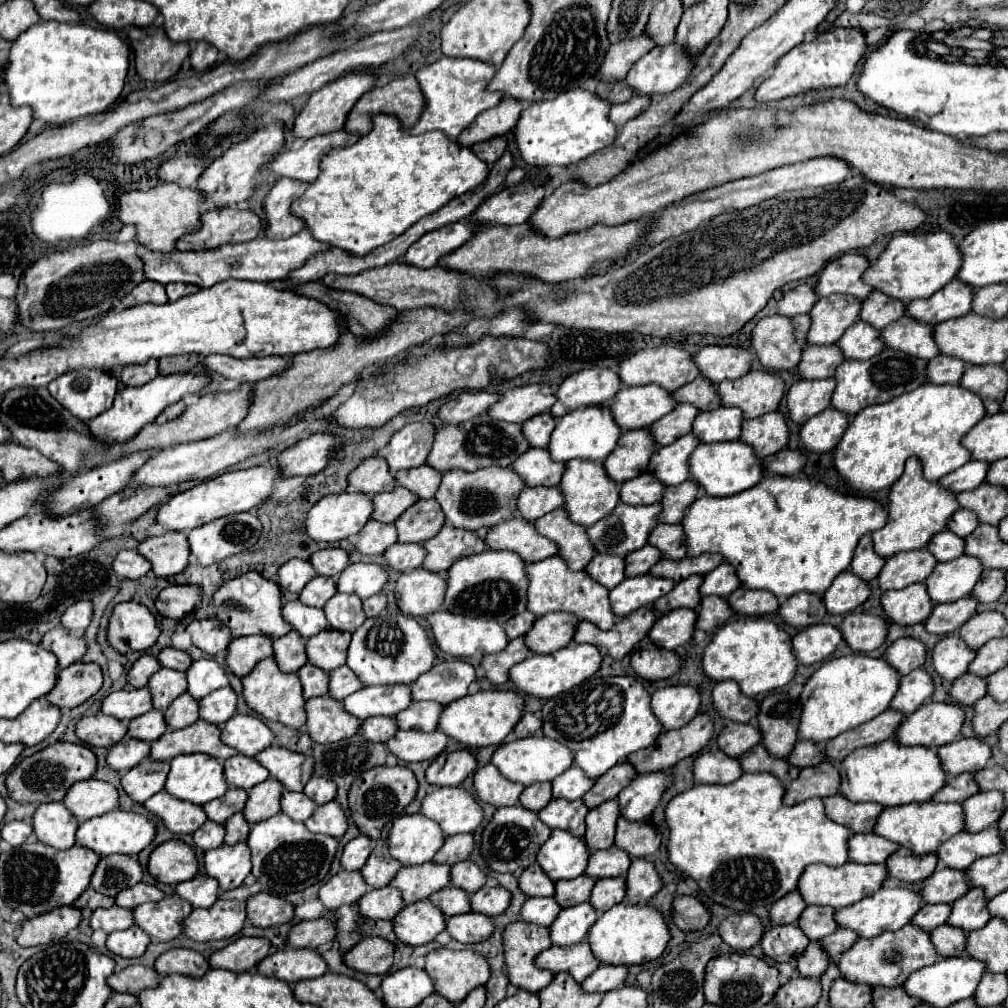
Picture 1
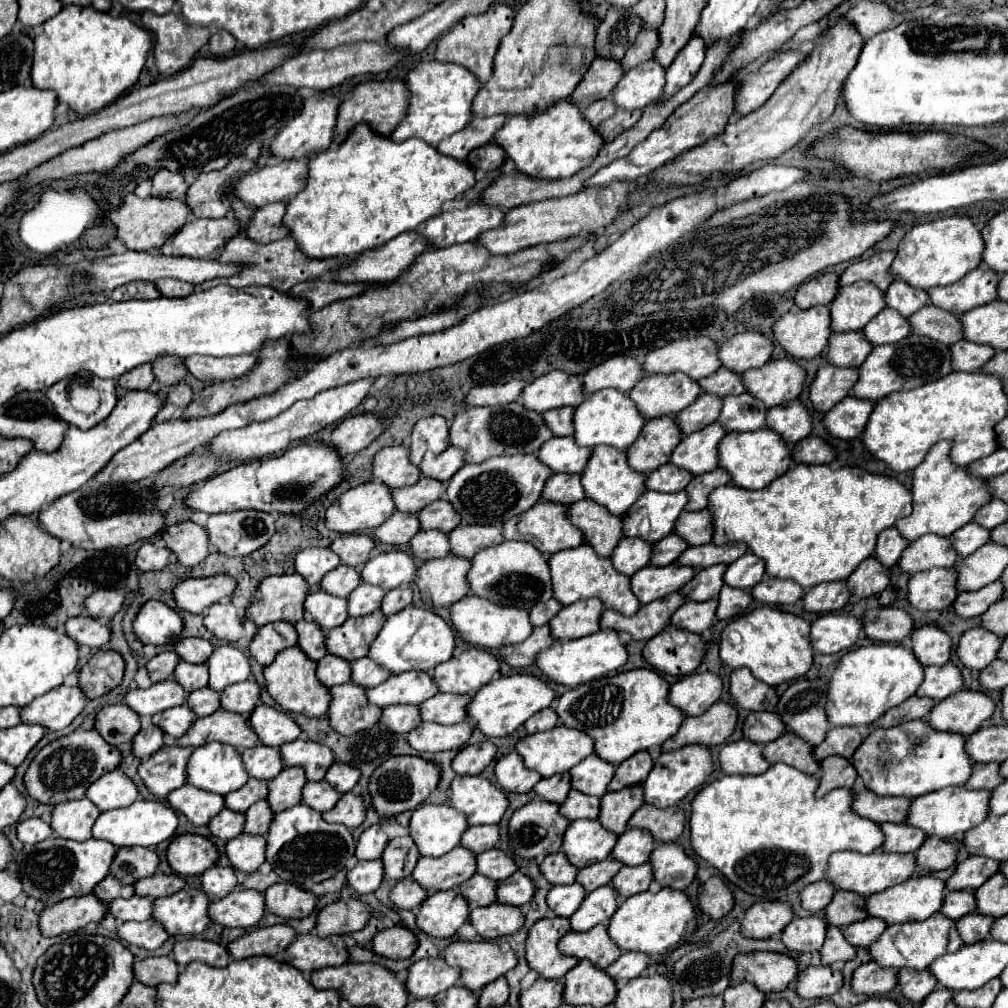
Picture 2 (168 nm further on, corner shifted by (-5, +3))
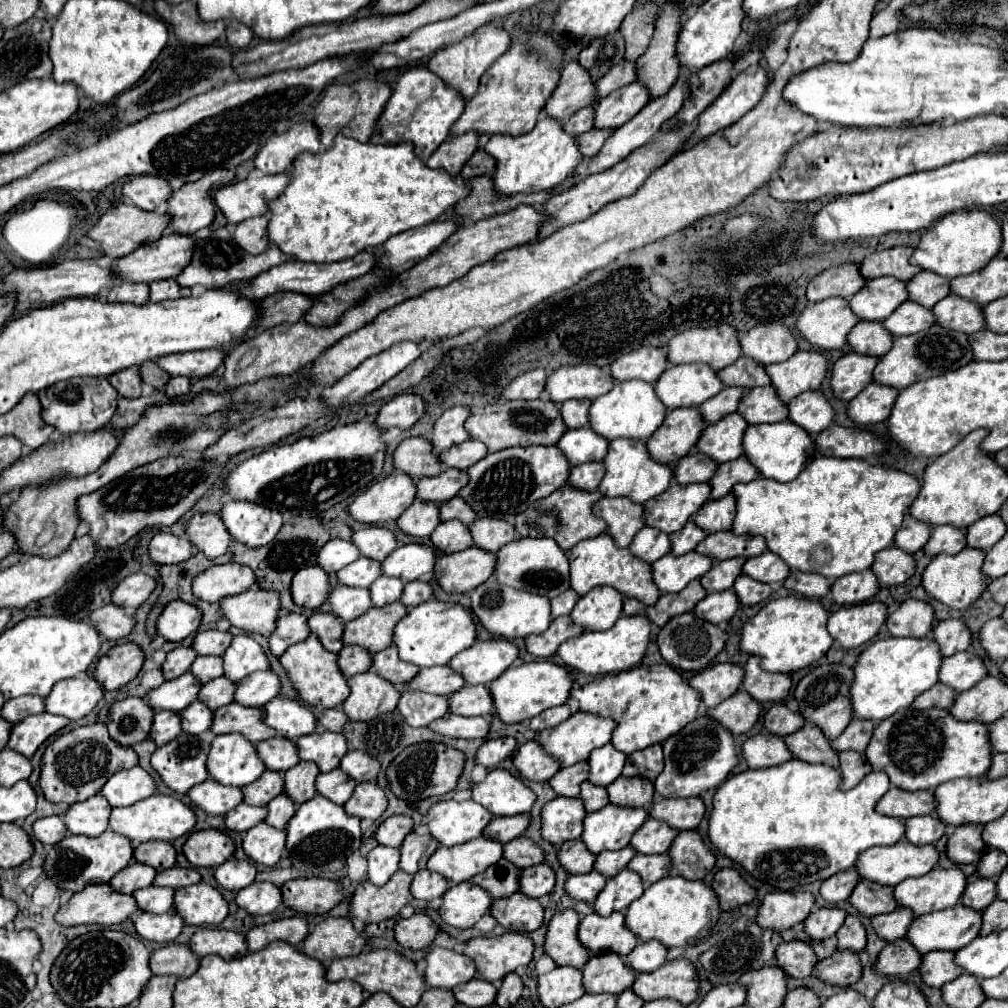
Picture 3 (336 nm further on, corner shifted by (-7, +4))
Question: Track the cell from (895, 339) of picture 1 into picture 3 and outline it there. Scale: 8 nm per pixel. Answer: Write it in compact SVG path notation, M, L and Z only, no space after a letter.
M947 295L941 299L933 309L937 325L953 331L961 331L965 335L971 335L975 331L983 329L983 313L981 307L977 307L971 301L965 301L957 295Z

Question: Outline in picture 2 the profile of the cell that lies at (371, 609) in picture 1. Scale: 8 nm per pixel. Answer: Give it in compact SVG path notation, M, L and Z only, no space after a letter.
M393 588L385 594L383 604L381 604L381 612L385 616L391 616L391 614L397 614L399 610L411 606L411 602L413 602L413 590L411 588Z

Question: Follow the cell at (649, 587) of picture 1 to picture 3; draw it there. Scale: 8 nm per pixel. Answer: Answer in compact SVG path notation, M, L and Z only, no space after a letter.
M671 553L655 561L653 583L661 593L679 593L693 579L703 577L713 565L711 557L699 553L687 553L685 557L673 557Z

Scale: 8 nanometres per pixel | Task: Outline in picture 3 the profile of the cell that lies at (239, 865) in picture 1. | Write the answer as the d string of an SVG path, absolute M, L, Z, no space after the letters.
M265 823L255 825L243 837L243 851L253 863L273 867L279 857L281 849L285 847L285 831L273 829Z

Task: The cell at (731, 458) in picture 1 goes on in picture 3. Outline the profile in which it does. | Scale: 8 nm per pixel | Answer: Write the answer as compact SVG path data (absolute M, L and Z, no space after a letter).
M779 421L769 425L749 425L743 435L743 455L759 471L761 477L787 483L801 473L807 459L815 455L815 449L811 435L801 431L801 427L791 421Z

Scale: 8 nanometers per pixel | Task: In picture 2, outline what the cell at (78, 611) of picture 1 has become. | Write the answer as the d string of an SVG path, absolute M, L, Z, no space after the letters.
M97 590L85 602L87 614L99 618L101 622L109 622L123 606L127 592L125 590Z

